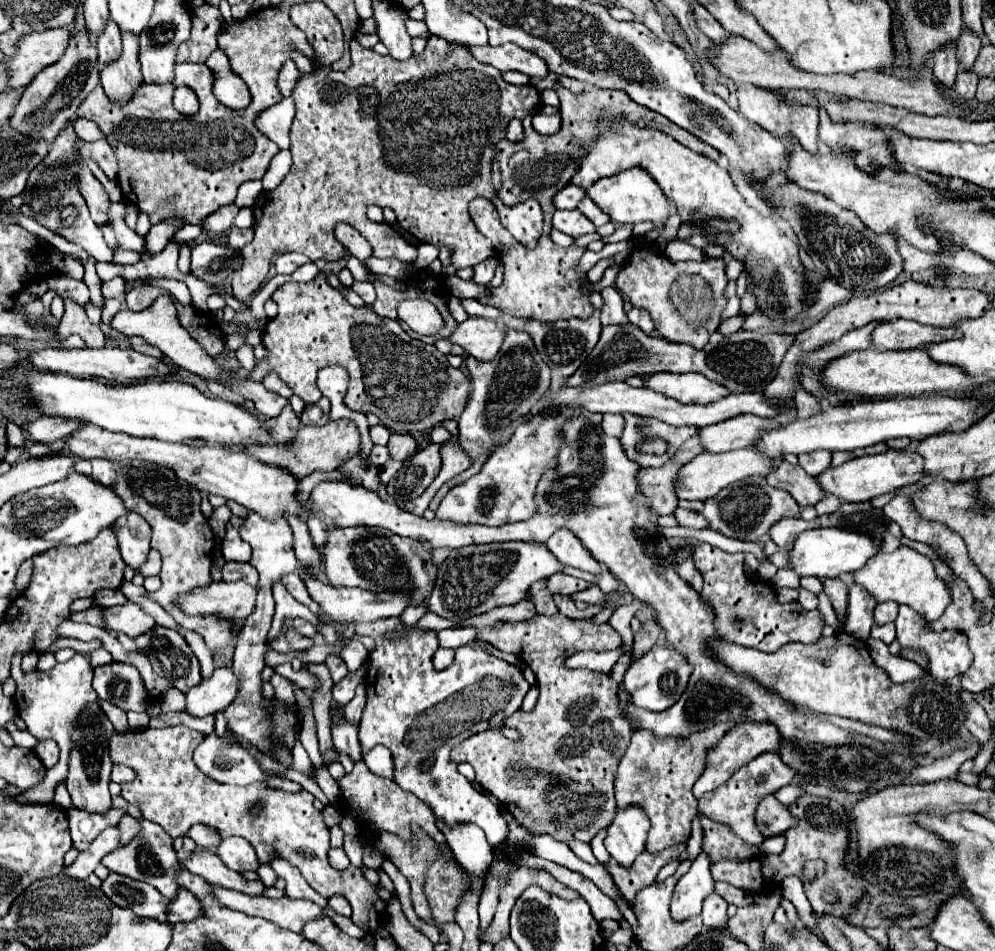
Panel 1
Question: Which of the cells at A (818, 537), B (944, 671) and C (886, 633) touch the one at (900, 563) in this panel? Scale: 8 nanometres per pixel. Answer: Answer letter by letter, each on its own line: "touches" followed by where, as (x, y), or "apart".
A: touches (867, 561)
B: touches (915, 611)
C: apart

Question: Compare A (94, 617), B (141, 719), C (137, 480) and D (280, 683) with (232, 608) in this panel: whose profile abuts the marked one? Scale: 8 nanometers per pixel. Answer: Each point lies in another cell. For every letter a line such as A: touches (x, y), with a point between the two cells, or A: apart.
A: apart
B: apart
C: touches (203, 613)
D: apart

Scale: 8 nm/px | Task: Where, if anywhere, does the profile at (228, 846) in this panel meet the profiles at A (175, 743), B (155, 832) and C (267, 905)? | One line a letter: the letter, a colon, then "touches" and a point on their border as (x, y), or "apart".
A: touches (249, 842)
B: apart
C: apart

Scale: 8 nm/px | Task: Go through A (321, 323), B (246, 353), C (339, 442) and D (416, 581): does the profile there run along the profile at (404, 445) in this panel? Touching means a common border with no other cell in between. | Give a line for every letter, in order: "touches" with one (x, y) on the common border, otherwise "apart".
A: touches (401, 433)
B: apart
C: apart
D: apart

